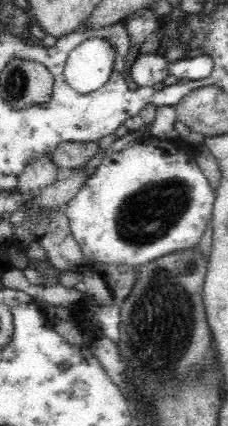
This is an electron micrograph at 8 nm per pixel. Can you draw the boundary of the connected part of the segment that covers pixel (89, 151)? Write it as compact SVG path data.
M64 142L50 154L57 168L79 169L100 151L98 142Z

